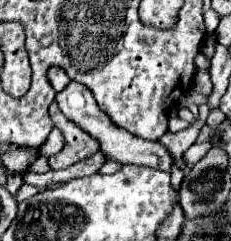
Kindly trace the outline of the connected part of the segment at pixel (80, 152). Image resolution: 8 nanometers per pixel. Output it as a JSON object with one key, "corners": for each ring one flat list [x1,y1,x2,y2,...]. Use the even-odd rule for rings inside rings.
{"corners":[[53,103,49,107,49,113,53,119,53,125,63,133,63,139,65,139,63,149,57,155,49,157,51,169,65,169,65,167,77,163,81,159,87,159,99,151,99,143,93,137,89,137,85,131,77,129,75,123,65,119,65,115,59,111,57,103]]}

